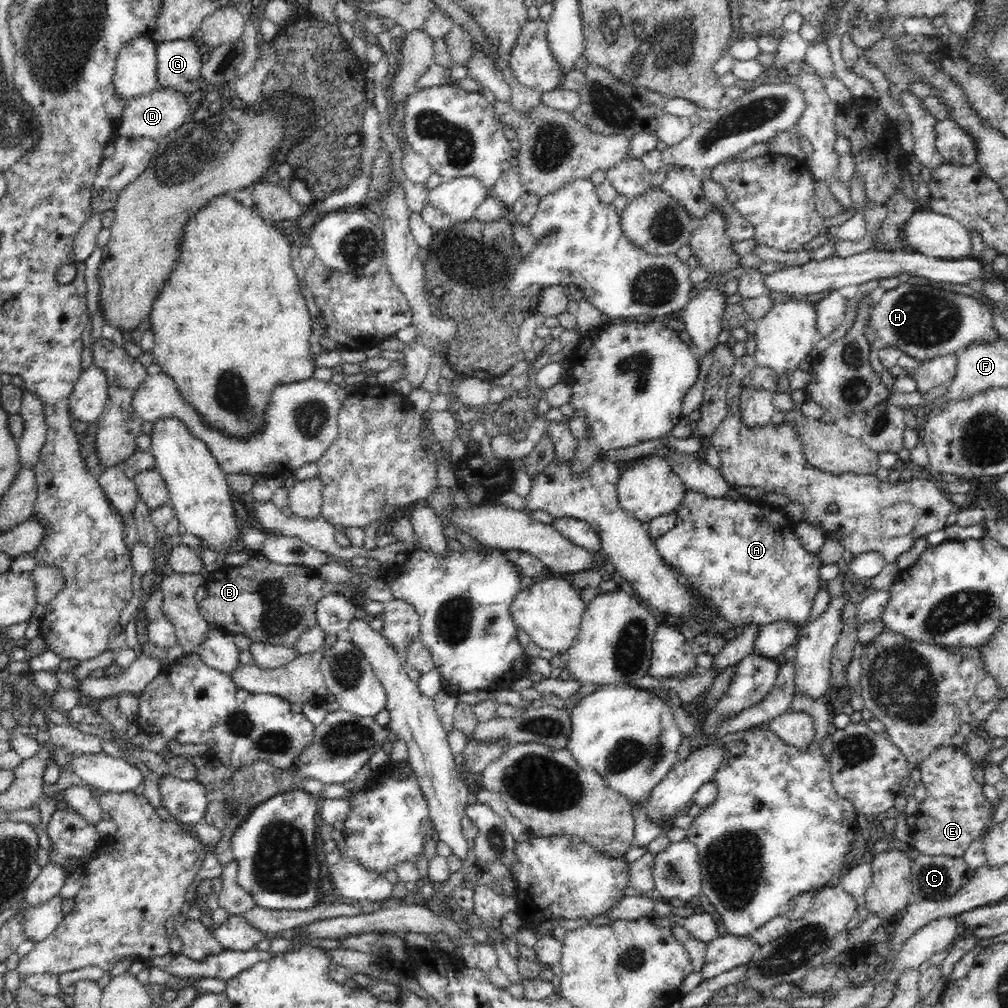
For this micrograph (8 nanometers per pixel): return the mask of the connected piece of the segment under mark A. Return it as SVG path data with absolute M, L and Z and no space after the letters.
M686 490L677 510L676 524L654 540L658 554L686 586L696 589L708 598L724 615L726 621L740 628L744 624L764 626L770 622L809 621L814 596L820 589L823 562L818 554L808 553L796 535L795 522L781 508L771 507L754 500L728 497L709 497L703 492Z

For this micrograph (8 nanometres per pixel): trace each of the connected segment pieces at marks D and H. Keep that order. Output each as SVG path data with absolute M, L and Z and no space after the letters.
M159 86L151 94L128 101L120 119L118 136L158 140L190 120L189 110L188 94Z
M903 281L898 288L886 291L873 306L869 324L882 343L922 362L948 354L957 355L973 343L999 340L999 332L994 329L995 316L991 308L976 298L918 283L910 286Z

